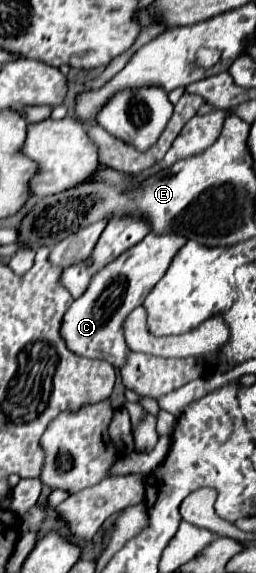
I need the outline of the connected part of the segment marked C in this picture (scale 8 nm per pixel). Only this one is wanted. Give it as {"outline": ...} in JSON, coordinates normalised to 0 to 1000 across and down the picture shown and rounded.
{"outline":[[[586,405],[555,422],[469,443],[445,457],[406,464],[352,492],[336,510],[289,524],[242,558],[234,586],[250,590],[258,604],[313,621],[383,625],[430,632],[453,642],[492,635],[508,607],[484,593],[484,562],[500,548],[563,527],[609,492],[656,471],[695,429],[719,429],[727,415],[688,408],[602,408]]]}

